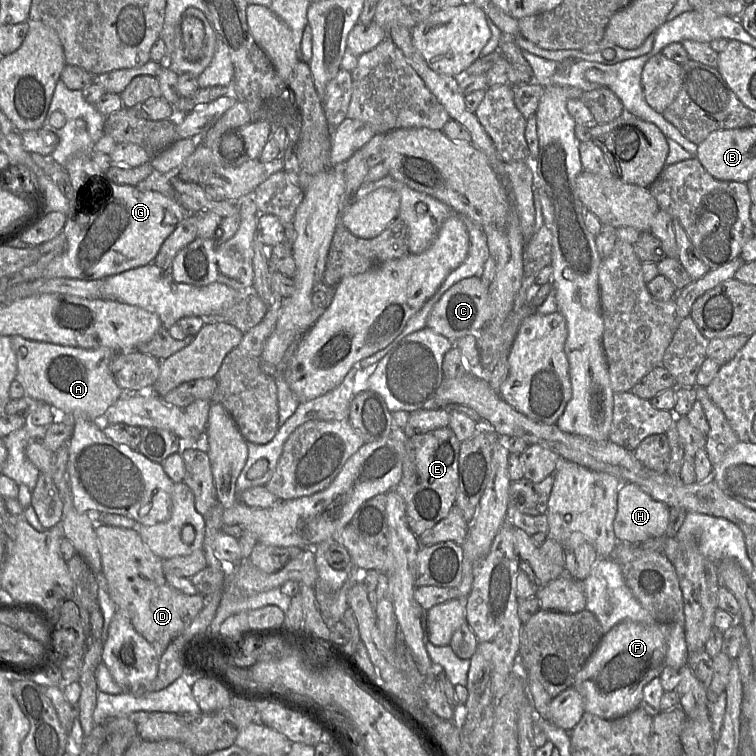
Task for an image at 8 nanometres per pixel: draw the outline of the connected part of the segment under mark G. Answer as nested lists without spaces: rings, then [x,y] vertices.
[[[109,183],[110,187],[107,187],[108,191],[104,191],[106,195],[101,196],[101,199],[106,198],[102,205],[98,209],[84,210],[81,208],[79,201],[72,199],[72,203],[69,204],[69,210],[67,213],[67,220],[62,230],[63,234],[66,236],[67,248],[64,253],[49,262],[40,279],[49,278],[72,278],[72,279],[82,279],[82,280],[96,280],[105,279],[109,276],[117,275],[127,270],[131,270],[137,267],[141,267],[150,263],[153,263],[156,255],[158,254],[162,244],[167,239],[167,237],[175,230],[177,225],[186,217],[186,210],[173,198],[167,197],[159,192],[151,190],[140,190],[137,186],[132,185],[118,185],[115,183]]]

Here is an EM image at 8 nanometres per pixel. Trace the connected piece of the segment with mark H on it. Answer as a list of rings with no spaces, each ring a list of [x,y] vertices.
[[[621,483],[613,529],[619,542],[641,544],[665,536],[669,507],[633,483]]]

